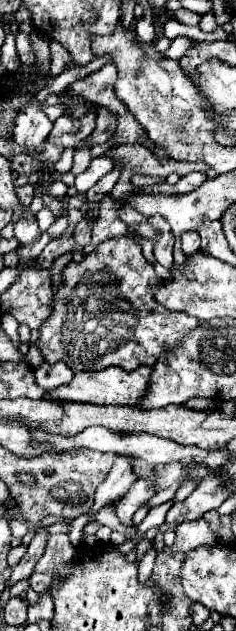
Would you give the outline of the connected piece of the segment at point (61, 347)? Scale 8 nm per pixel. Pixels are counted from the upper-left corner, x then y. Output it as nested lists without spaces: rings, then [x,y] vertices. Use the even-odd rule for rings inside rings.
[[[133,234],[101,242],[81,262],[65,266],[65,284],[55,292],[53,314],[39,330],[37,346],[45,362],[65,362],[73,372],[119,366],[127,372],[137,366],[155,366],[161,352],[173,348],[199,320],[165,310],[153,298],[157,274],[143,258]]]

